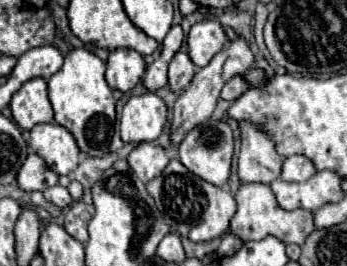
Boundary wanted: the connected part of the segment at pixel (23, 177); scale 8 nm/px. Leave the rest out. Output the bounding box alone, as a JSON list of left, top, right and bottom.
[17,154,57,192]

